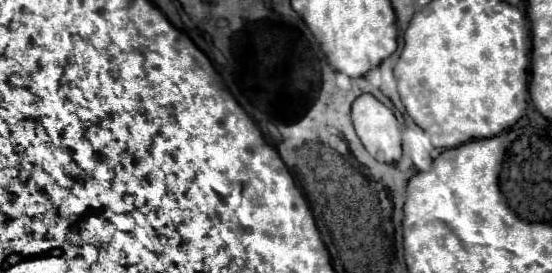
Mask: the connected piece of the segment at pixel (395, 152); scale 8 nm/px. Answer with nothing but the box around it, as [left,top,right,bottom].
[352,94,402,162]

